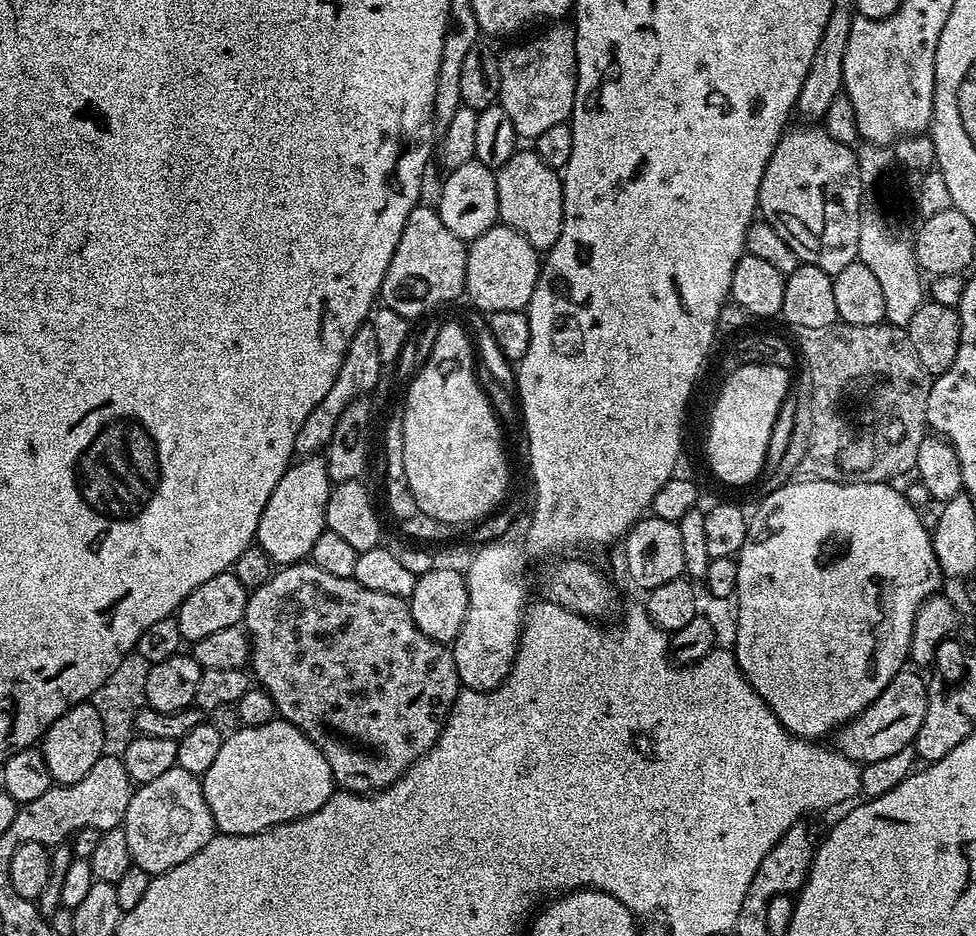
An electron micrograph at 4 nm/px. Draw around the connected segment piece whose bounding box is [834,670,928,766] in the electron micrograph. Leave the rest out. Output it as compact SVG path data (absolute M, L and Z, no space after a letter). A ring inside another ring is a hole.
M901 670L889 682L886 690L878 694L874 703L866 706L866 710L862 710L854 719L835 729L835 751L855 760L861 766L867 766L867 764L880 764L883 760L898 755L907 744L909 747L915 741L918 730L922 726L922 718L926 718L928 686L925 677L919 676L919 671L908 671Z

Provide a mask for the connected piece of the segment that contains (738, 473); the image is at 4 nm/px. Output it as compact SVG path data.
M744 364L733 372L727 373L723 377L724 385L720 388L720 393L716 396L716 401L712 404L712 417L708 420L708 464L712 467L712 472L724 484L748 484L760 471L765 471L765 460L767 458L767 447L770 441L770 432L774 427L774 420L778 416L779 410L782 409L783 402L790 396L790 388L788 390L789 369L782 366L764 365L764 364Z

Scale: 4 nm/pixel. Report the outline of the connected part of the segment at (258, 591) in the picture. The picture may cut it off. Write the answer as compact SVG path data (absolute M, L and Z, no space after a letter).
M311 562L281 567L273 571L262 586L251 589L242 627L251 640L250 672L255 683L271 694L279 719L289 720L291 724L298 726L298 730L302 730L302 734L306 734L306 738L310 738L310 742L314 742L314 746L322 750L322 758L330 762L333 781L346 792L371 794L393 784L418 757L432 749L444 729L444 720L448 717L456 695L462 690L451 647L438 643L434 638L426 638L426 634L418 630L409 601L405 597L381 594L379 590L366 590L366 586L362 586L357 580L326 574L326 570L318 570L318 566Z

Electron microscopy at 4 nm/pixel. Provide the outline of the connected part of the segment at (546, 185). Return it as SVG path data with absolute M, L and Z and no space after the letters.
M518 150L510 158L510 162L506 162L506 166L502 166L496 172L496 189L498 190L499 223L522 234L522 238L526 238L526 242L530 242L530 246L534 246L537 253L547 253L548 249L554 246L554 242L558 242L558 234L562 234L564 181L561 173L557 169L546 166L546 162L538 158L535 150L528 150L528 152Z

